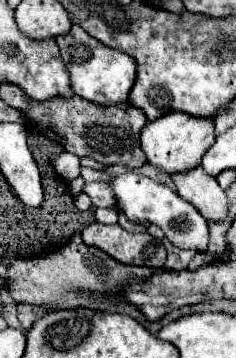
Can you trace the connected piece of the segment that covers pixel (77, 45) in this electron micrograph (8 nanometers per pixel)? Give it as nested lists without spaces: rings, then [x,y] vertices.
[[[72,26],[72,30],[64,36],[58,36],[56,38],[58,42],[58,48],[60,48],[60,54],[62,54],[62,60],[70,72],[70,82],[72,82],[72,88],[74,92],[88,100],[88,102],[94,102],[94,104],[118,104],[118,102],[126,102],[128,100],[128,94],[136,82],[136,60],[132,60],[132,56],[120,52],[120,50],[114,50],[114,48],[108,48],[104,44],[100,44],[96,38],[88,36],[80,26]]]

